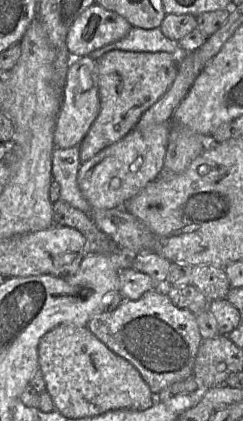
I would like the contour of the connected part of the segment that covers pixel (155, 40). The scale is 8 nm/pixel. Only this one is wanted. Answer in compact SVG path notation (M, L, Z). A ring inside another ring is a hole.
M133 27L125 37L91 52L89 57L96 61L105 53L114 50L149 53L165 52L176 57L180 55L178 41L165 37L161 28L142 29Z

